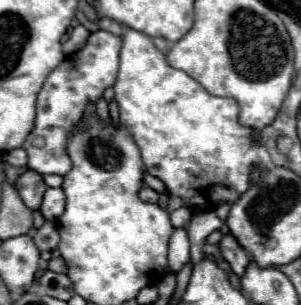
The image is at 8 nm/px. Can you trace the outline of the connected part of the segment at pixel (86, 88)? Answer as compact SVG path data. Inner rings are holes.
M95 31L89 35L87 45L71 55L67 55L47 77L43 89L37 97L37 117L35 127L29 133L29 137L23 143L23 149L29 155L27 167L45 175L67 175L73 167L73 161L67 153L67 141L71 137L71 131L83 117L89 103L97 103L107 87L115 85L117 69L119 69L119 51L121 51L123 39L119 35L113 35L109 31ZM41 137L43 143L35 145L35 139Z

